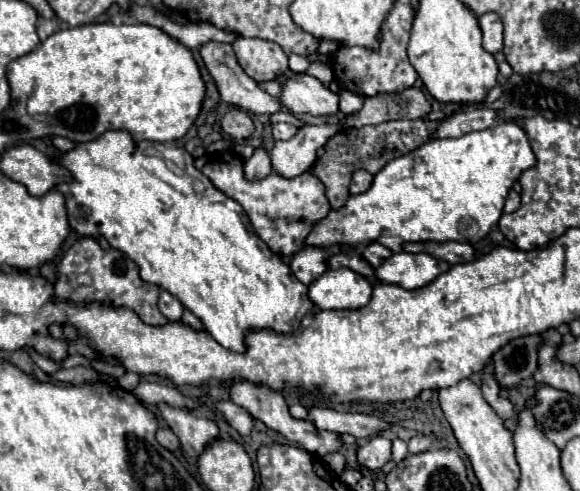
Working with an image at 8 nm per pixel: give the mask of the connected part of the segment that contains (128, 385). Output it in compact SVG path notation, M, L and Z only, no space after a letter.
M127 372L124 376L117 379L118 385L127 390L132 391L140 382L141 375L136 373Z

